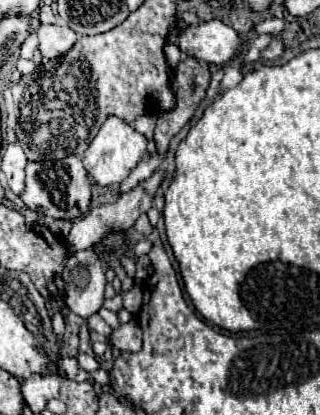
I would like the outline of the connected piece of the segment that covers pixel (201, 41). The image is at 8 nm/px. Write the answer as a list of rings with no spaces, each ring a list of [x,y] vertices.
[[[220,20],[188,26],[184,32],[178,32],[176,44],[184,54],[212,64],[226,64],[242,50],[240,34]]]

